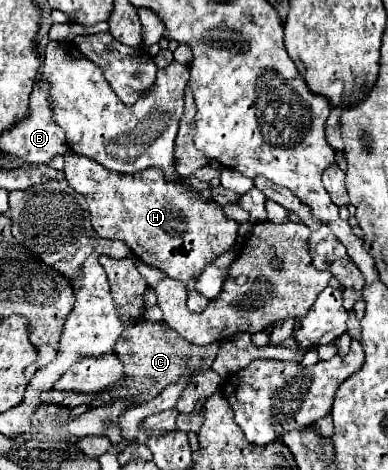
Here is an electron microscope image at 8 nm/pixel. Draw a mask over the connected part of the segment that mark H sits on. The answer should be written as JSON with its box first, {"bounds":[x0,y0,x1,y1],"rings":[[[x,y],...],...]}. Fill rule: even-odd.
{"bounds":[63,150,237,284],"rings":[[[71,150],[63,158],[65,180],[87,200],[95,232],[103,238],[123,240],[141,262],[161,268],[169,278],[187,284],[193,276],[201,274],[211,260],[233,248],[237,224],[223,214],[223,208],[217,202],[209,202],[201,198],[199,192],[191,190],[187,178],[175,184],[155,168],[119,174]],[[185,232],[193,232],[187,244]]]}

